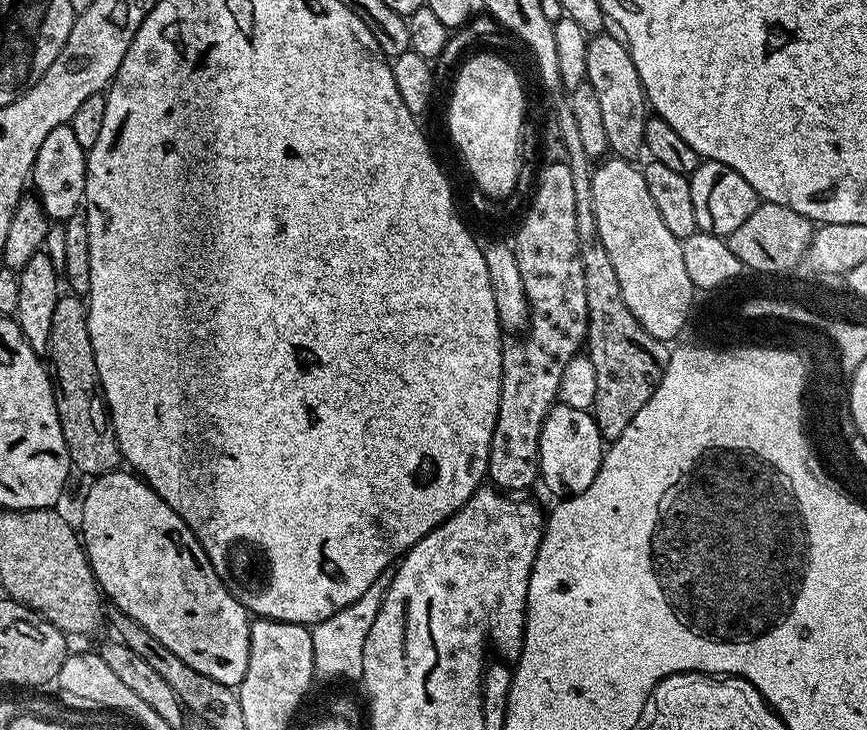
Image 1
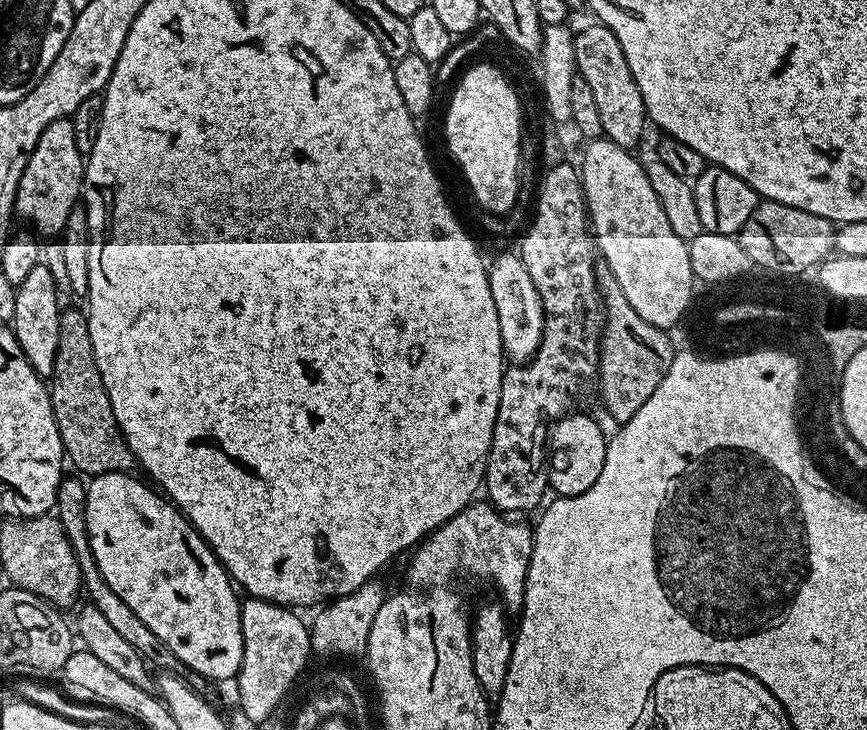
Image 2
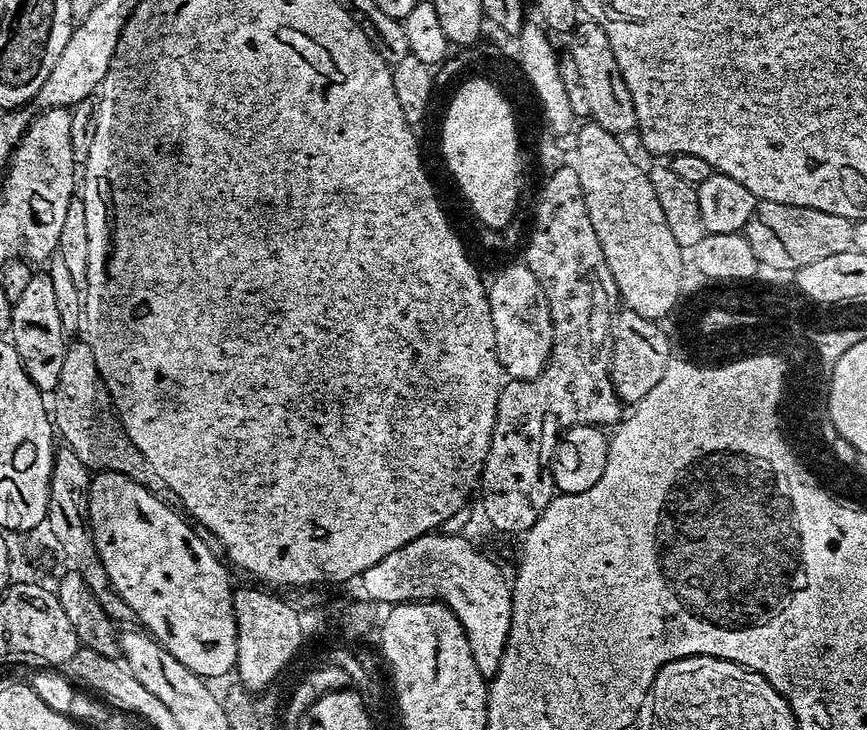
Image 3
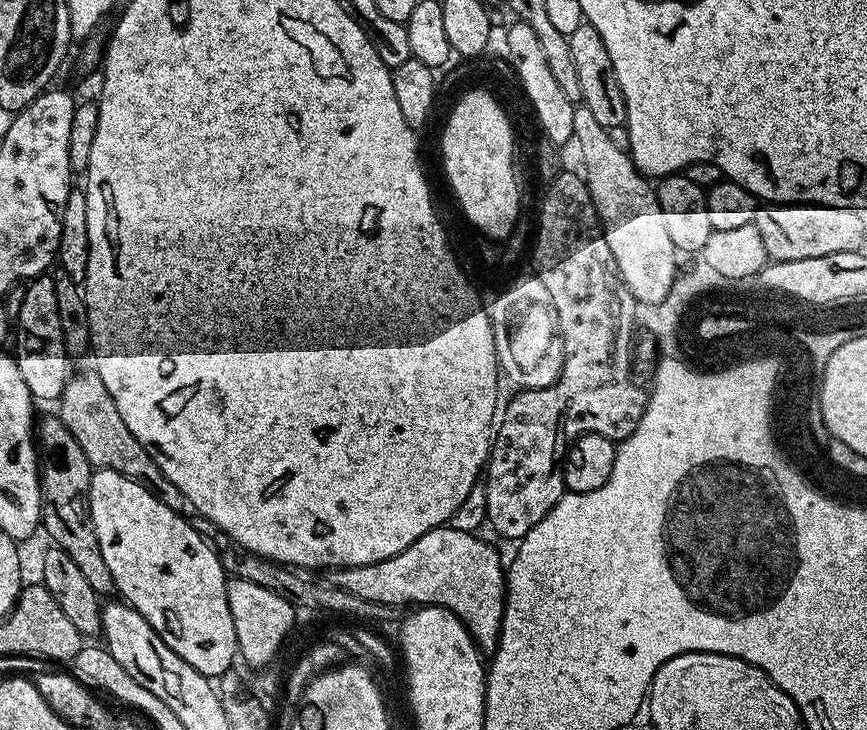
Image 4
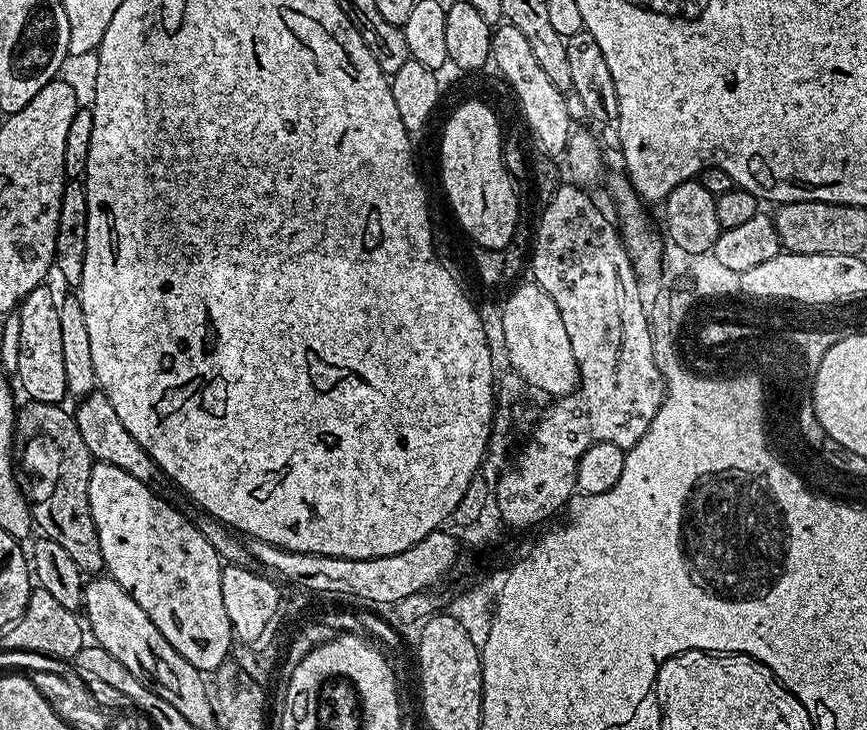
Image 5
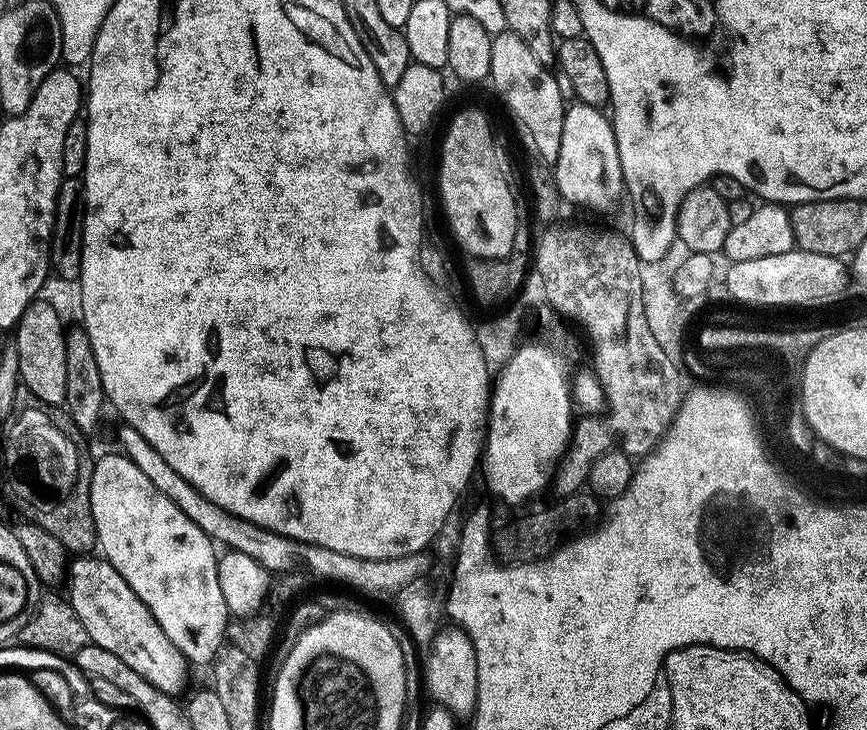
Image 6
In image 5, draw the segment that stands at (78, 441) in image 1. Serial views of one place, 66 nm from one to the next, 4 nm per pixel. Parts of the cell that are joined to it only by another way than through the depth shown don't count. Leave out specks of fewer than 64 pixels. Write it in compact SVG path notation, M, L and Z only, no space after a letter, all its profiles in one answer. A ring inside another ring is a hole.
M97 390L83 397L77 404L80 405L74 408L74 415L78 430L90 449L93 461L118 466L118 470L126 470L126 474L138 478L138 482L147 486L155 496L171 497L171 492L174 492L173 485L164 471L152 461L148 451L133 438L130 430L122 426L122 418L118 418L114 406L110 406L110 398L106 398L103 392Z

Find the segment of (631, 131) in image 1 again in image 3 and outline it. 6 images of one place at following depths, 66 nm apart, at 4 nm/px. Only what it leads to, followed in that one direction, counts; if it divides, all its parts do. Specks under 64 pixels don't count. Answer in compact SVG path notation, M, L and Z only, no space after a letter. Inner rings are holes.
M583 19L569 33L570 42L567 53L577 63L578 74L582 77L582 84L585 87L586 95L589 98L590 118L600 128L617 136L637 129L637 110L634 108L634 100L622 78L621 70L618 68L614 50L606 32L602 30L593 20Z

